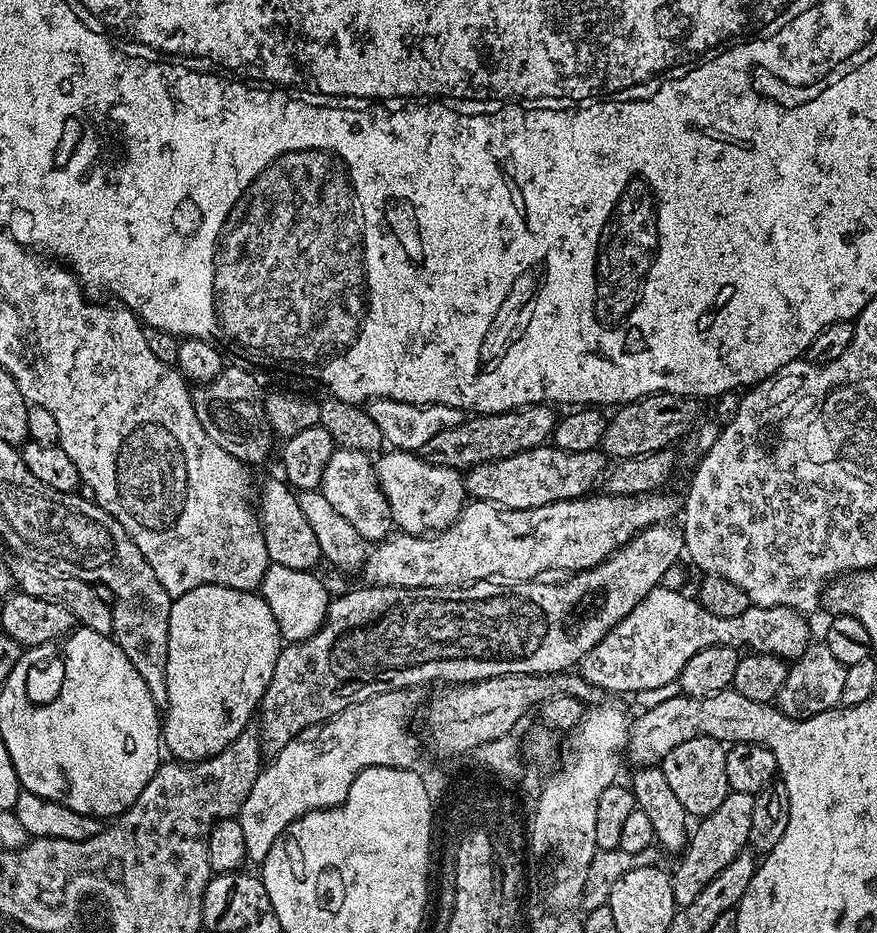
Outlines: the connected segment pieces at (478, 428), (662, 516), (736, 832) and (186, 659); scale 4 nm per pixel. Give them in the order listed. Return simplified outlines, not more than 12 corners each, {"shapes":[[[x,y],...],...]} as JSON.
{"shapes":[[[531,404],[438,430],[418,455],[467,470],[541,447],[557,409]],[[678,500],[465,503],[448,528],[373,543],[377,588],[590,570]],[[751,792],[691,829],[670,876],[677,905],[749,847]],[[263,596],[170,610],[162,744],[218,754],[253,723],[282,637]]]}

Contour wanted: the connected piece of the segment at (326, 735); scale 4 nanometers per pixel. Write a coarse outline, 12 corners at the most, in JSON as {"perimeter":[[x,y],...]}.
{"perimeter":[[415,691],[352,704],[261,767],[238,817],[263,862],[367,768],[412,768]]}

